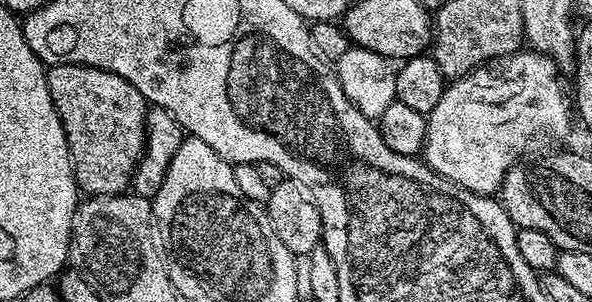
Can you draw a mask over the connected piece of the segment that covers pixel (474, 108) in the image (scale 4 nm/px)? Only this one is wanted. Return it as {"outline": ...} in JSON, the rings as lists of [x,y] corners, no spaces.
{"outline":[[[520,52],[507,58],[494,58],[463,78],[454,79],[444,89],[441,100],[437,100],[437,108],[427,115],[427,131],[421,151],[427,165],[442,178],[456,182],[466,190],[475,194],[494,195],[502,187],[509,167],[514,166],[520,156],[526,155],[523,154],[526,150],[542,151],[547,148],[542,146],[549,145],[554,138],[566,136],[573,110],[569,105],[568,91],[567,94],[563,91],[558,76],[555,63],[547,55]]]}

